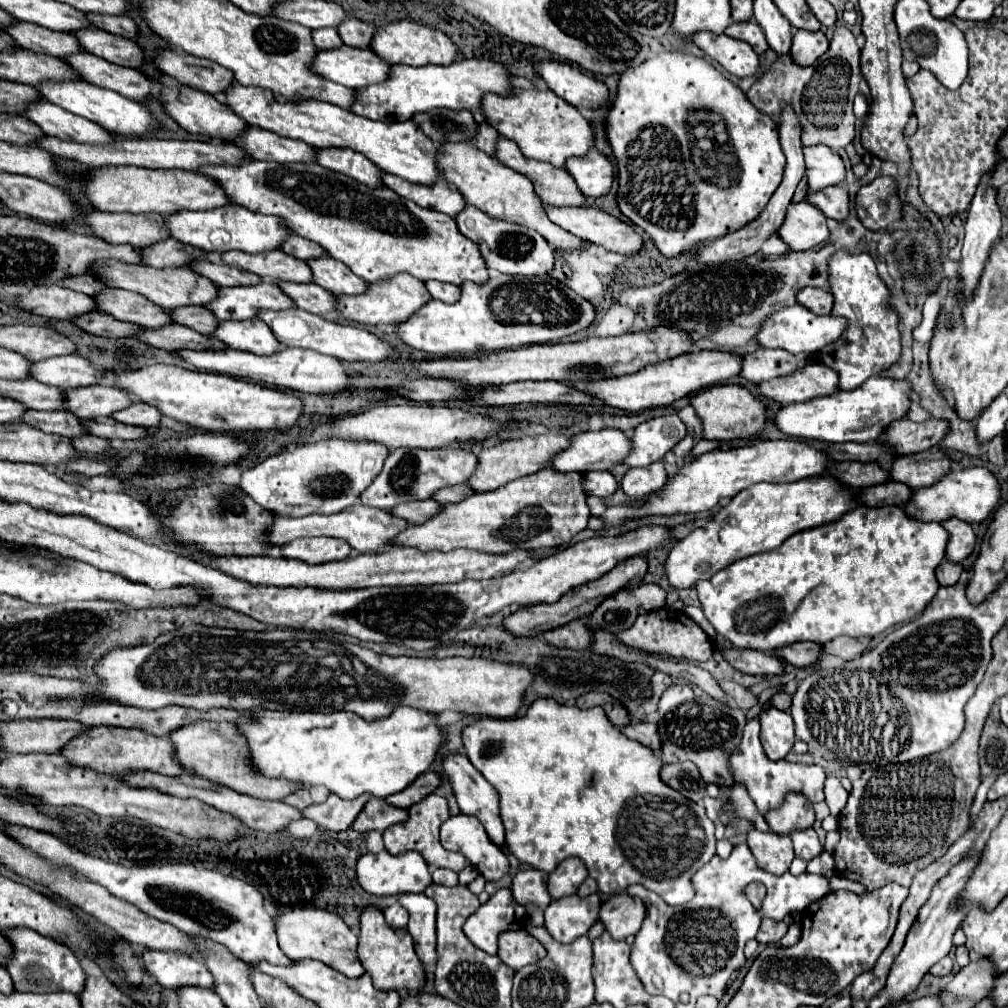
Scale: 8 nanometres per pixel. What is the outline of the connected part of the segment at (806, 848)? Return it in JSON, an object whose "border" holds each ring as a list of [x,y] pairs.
{"border":[[[815,829],[793,831],[791,839],[793,839],[793,845],[795,845],[795,857],[799,857],[803,861],[811,861],[813,857],[823,853],[823,845],[819,843]]]}

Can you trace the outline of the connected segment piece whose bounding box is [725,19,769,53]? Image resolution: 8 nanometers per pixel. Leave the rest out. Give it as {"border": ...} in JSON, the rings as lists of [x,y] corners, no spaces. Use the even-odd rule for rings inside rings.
{"border":[[[755,19],[741,21],[741,23],[735,23],[735,21],[733,21],[733,23],[725,29],[725,33],[727,33],[729,37],[747,41],[747,43],[755,49],[755,53],[763,53],[763,51],[767,51],[767,47],[769,47],[767,41],[765,41],[765,33],[761,31],[761,27],[757,25]]]}

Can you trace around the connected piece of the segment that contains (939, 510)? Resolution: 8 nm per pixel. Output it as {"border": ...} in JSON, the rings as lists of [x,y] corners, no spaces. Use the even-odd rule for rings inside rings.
{"border":[[[973,467],[973,469],[961,469],[961,471],[951,471],[945,475],[945,479],[933,483],[931,487],[919,489],[913,493],[905,509],[921,521],[945,521],[951,517],[957,517],[967,523],[981,523],[983,519],[989,517],[991,511],[999,505],[1001,499],[1001,485],[997,477],[985,469],[985,467]]]}

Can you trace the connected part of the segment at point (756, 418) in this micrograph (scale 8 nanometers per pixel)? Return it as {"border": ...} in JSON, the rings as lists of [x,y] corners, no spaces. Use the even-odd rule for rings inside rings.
{"border":[[[715,385],[703,389],[691,395],[691,405],[703,419],[703,437],[711,441],[749,441],[751,437],[761,435],[767,425],[767,405],[741,385]]]}

